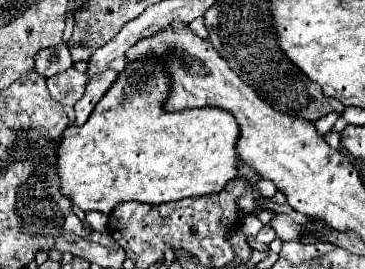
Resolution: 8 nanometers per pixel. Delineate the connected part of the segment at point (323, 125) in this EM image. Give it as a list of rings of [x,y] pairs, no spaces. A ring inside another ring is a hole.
[[[327,113],[325,117],[321,117],[319,121],[315,121],[315,127],[317,127],[317,131],[321,133],[321,135],[325,135],[327,131],[331,131],[331,127],[335,125],[335,121],[341,117],[341,113]]]

